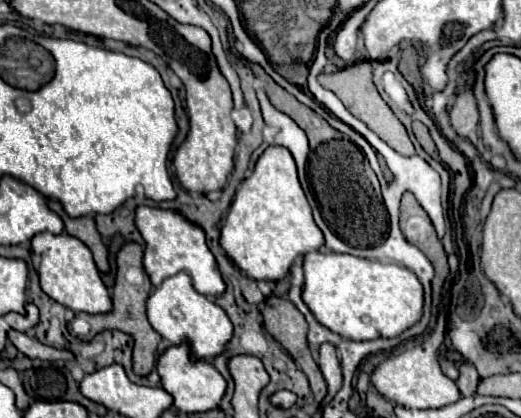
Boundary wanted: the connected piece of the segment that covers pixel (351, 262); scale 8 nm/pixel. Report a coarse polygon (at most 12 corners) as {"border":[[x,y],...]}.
{"border":[[309,252],[303,302],[347,340],[423,314],[405,266]]}

